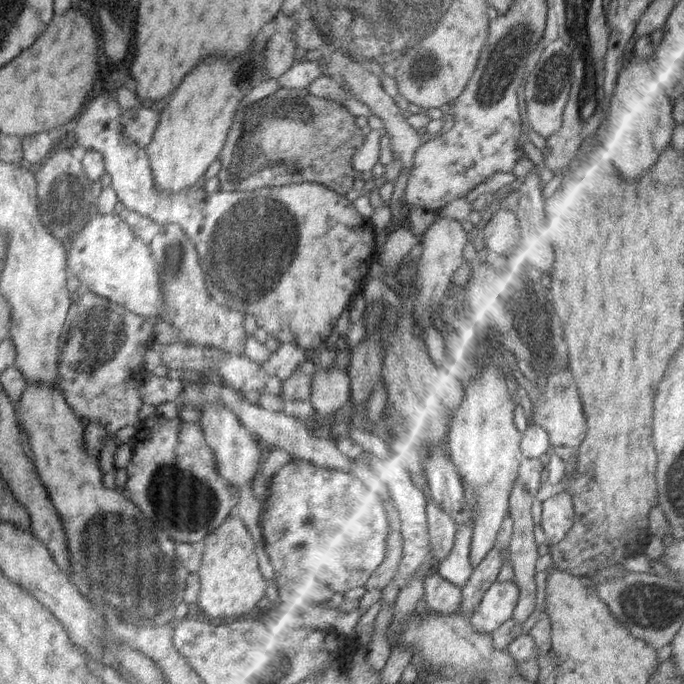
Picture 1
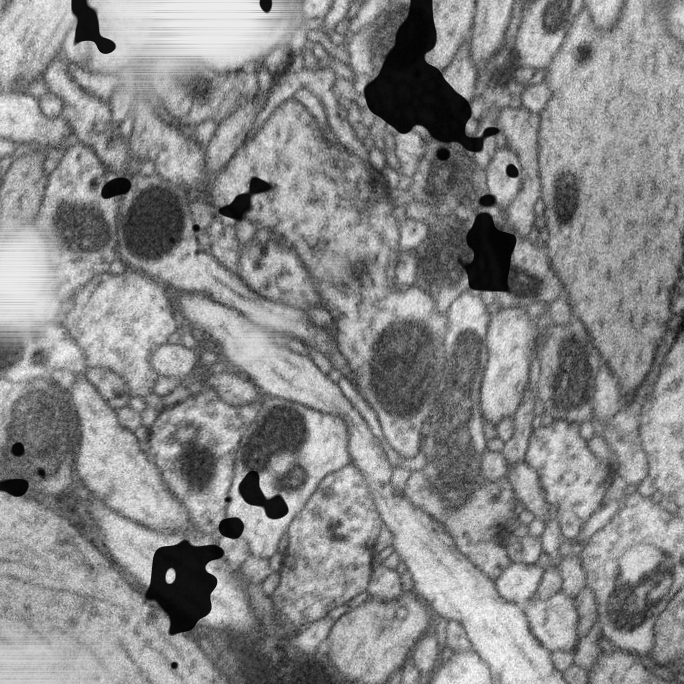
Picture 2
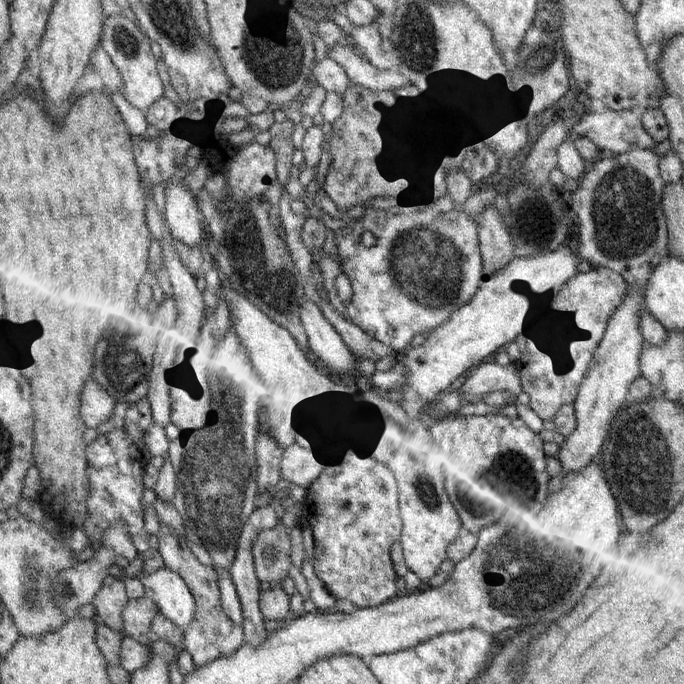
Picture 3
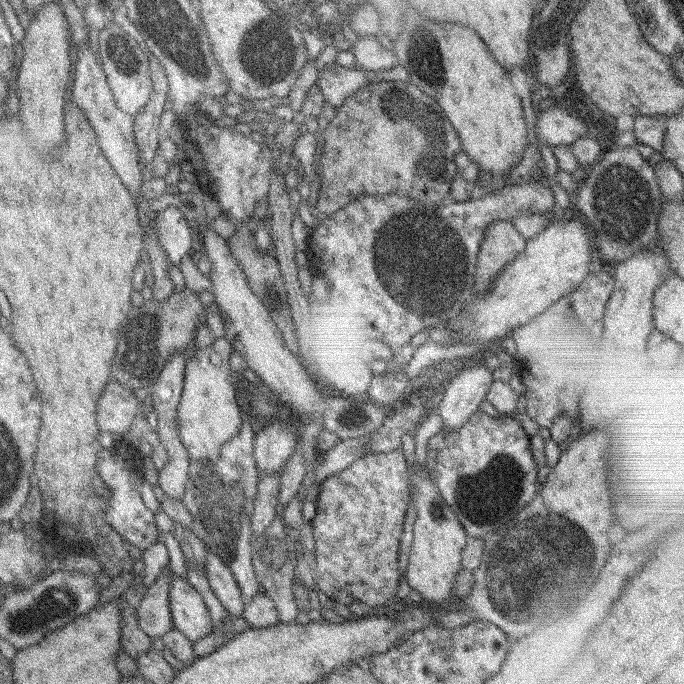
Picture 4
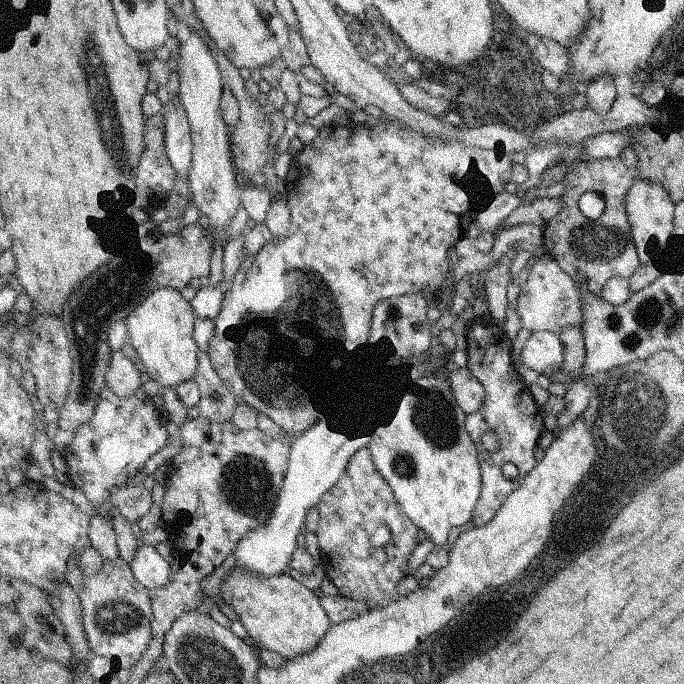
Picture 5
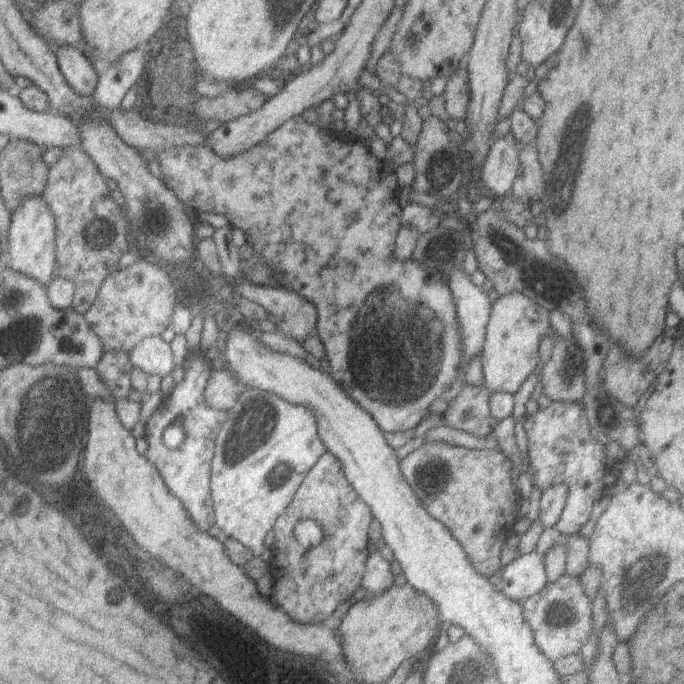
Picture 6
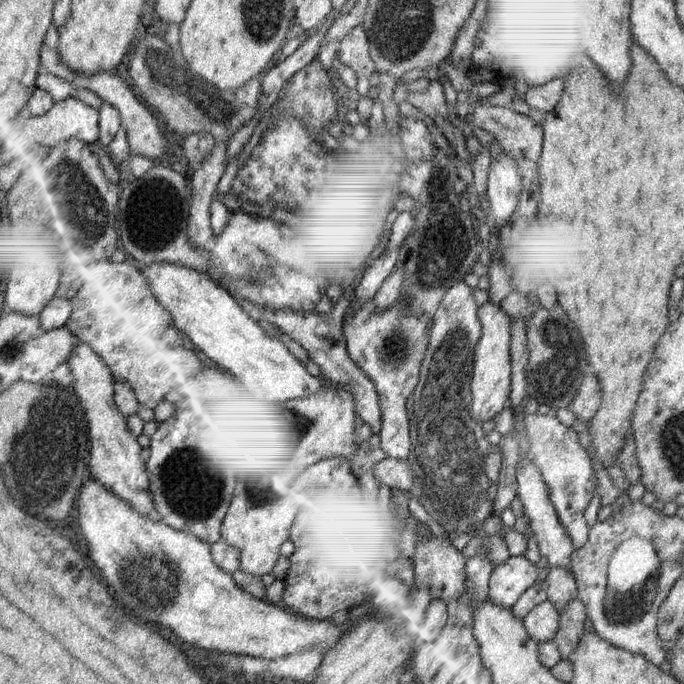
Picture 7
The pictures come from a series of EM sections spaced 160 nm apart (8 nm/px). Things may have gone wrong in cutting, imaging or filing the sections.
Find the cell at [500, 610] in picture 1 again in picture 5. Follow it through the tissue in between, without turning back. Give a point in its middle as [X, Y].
[149, 568]

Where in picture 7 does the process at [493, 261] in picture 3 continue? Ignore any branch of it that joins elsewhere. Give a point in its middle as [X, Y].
[205, 182]

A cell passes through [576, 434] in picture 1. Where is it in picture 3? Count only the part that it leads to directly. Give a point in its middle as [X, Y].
[96, 406]

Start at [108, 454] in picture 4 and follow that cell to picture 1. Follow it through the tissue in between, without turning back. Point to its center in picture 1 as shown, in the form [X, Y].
[559, 517]

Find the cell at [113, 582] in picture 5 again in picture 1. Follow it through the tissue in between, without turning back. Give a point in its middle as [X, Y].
[524, 550]

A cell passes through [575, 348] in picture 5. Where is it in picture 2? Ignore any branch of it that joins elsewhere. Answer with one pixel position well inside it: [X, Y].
[112, 385]

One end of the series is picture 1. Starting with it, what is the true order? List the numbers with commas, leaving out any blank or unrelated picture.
1, 4, 3, 7, 2, 6, 5

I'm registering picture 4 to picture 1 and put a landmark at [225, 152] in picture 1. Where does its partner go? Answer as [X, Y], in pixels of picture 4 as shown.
[453, 157]

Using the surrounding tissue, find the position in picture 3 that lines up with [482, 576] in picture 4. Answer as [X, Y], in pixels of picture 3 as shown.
[475, 572]

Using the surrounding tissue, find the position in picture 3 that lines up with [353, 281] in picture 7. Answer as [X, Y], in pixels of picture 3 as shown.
[337, 285]

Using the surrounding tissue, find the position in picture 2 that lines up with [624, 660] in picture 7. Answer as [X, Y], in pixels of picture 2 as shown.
[632, 661]

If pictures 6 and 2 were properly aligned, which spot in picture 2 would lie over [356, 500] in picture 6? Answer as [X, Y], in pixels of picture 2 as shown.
[363, 507]

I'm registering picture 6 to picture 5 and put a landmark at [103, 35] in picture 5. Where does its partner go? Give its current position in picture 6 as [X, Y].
[580, 35]

